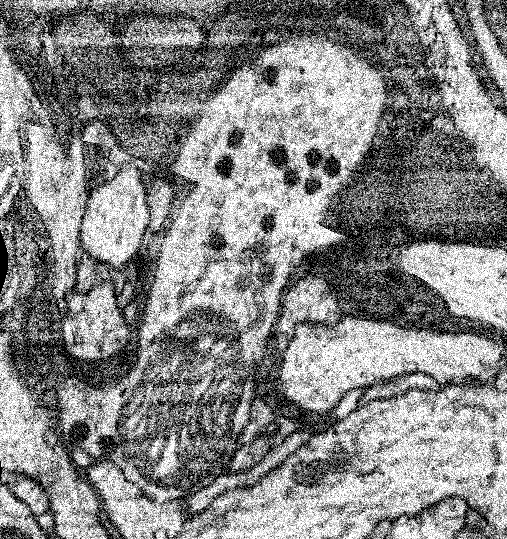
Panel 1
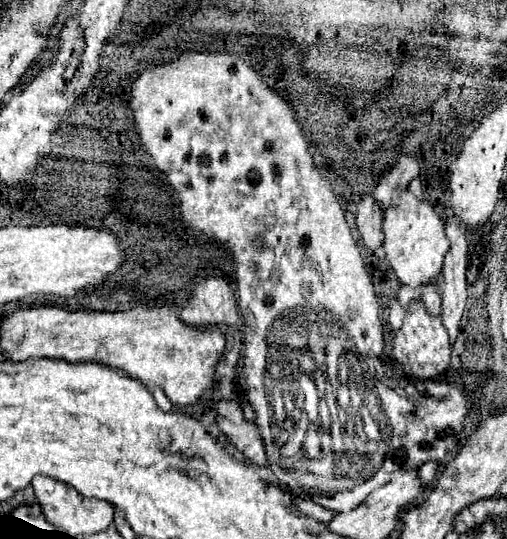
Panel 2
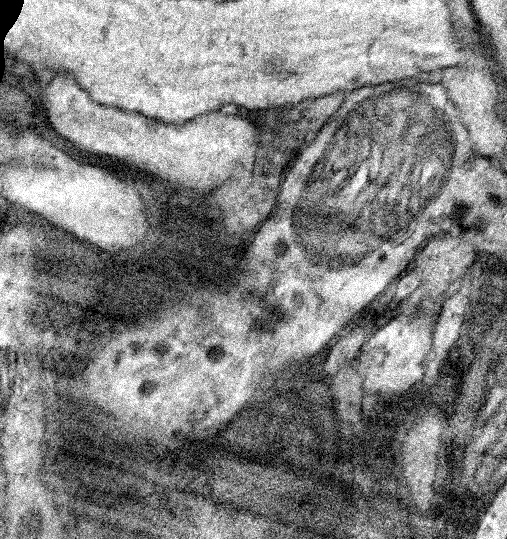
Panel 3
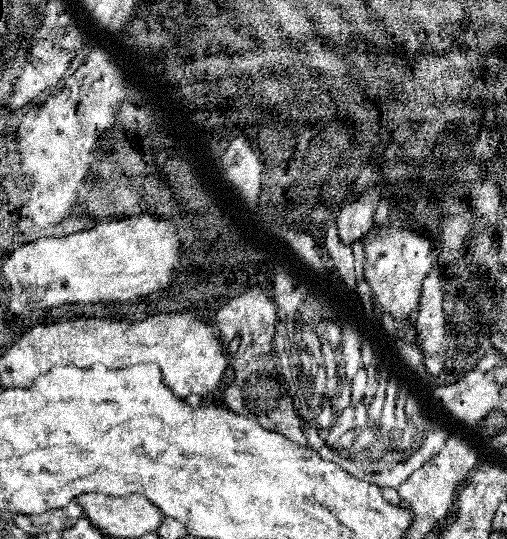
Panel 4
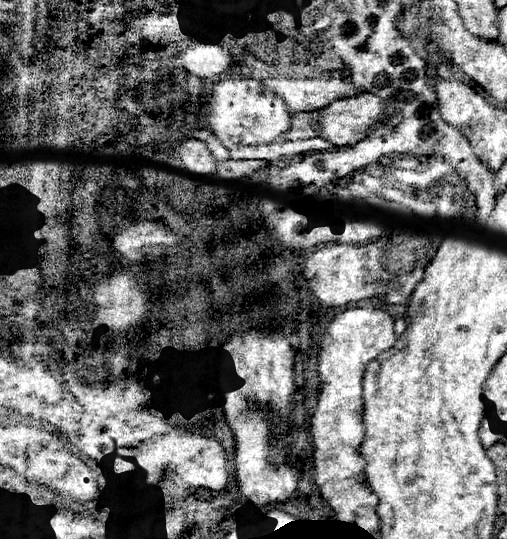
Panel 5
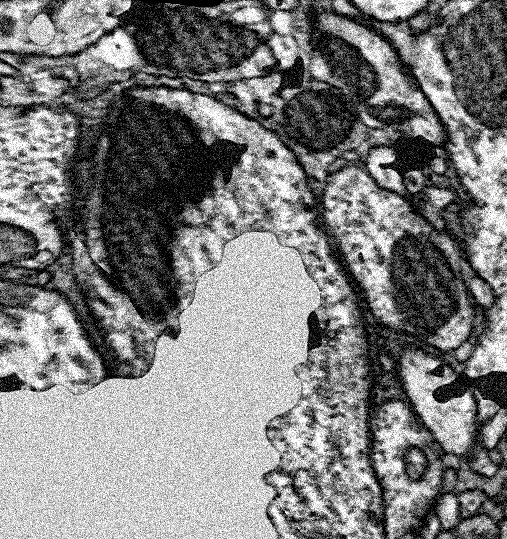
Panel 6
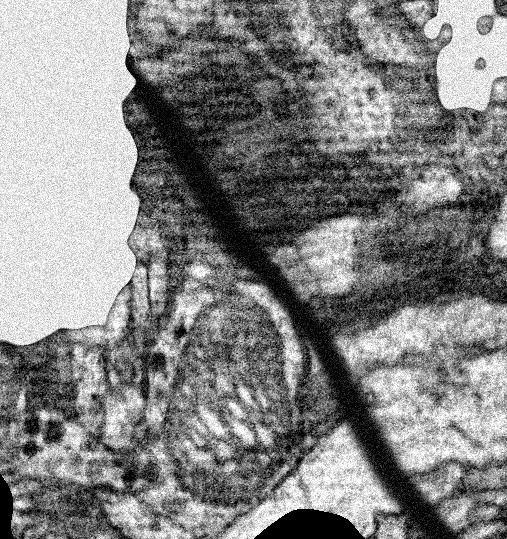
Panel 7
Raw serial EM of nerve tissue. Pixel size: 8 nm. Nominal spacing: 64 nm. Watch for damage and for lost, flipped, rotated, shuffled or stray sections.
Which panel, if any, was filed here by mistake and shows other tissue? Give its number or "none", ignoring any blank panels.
6

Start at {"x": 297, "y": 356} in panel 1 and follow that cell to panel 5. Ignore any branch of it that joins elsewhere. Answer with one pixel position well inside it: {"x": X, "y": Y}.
{"x": 338, "y": 426}

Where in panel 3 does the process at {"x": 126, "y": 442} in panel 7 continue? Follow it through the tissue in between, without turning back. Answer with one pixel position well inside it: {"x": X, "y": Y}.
{"x": 442, "y": 263}

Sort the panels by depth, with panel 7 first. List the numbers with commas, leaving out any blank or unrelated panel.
7, 5, 4, 3, 2, 1

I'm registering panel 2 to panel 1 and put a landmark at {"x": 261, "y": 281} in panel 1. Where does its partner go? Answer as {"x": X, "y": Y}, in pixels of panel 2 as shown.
{"x": 258, "y": 276}

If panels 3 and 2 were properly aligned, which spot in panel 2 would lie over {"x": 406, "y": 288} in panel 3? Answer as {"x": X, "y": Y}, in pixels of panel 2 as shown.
{"x": 399, "y": 317}

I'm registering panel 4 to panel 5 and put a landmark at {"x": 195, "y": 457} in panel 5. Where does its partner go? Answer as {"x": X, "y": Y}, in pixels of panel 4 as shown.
{"x": 68, "y": 198}

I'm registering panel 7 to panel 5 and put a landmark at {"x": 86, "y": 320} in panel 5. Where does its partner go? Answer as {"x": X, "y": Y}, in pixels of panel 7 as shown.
{"x": 260, "y": 104}

